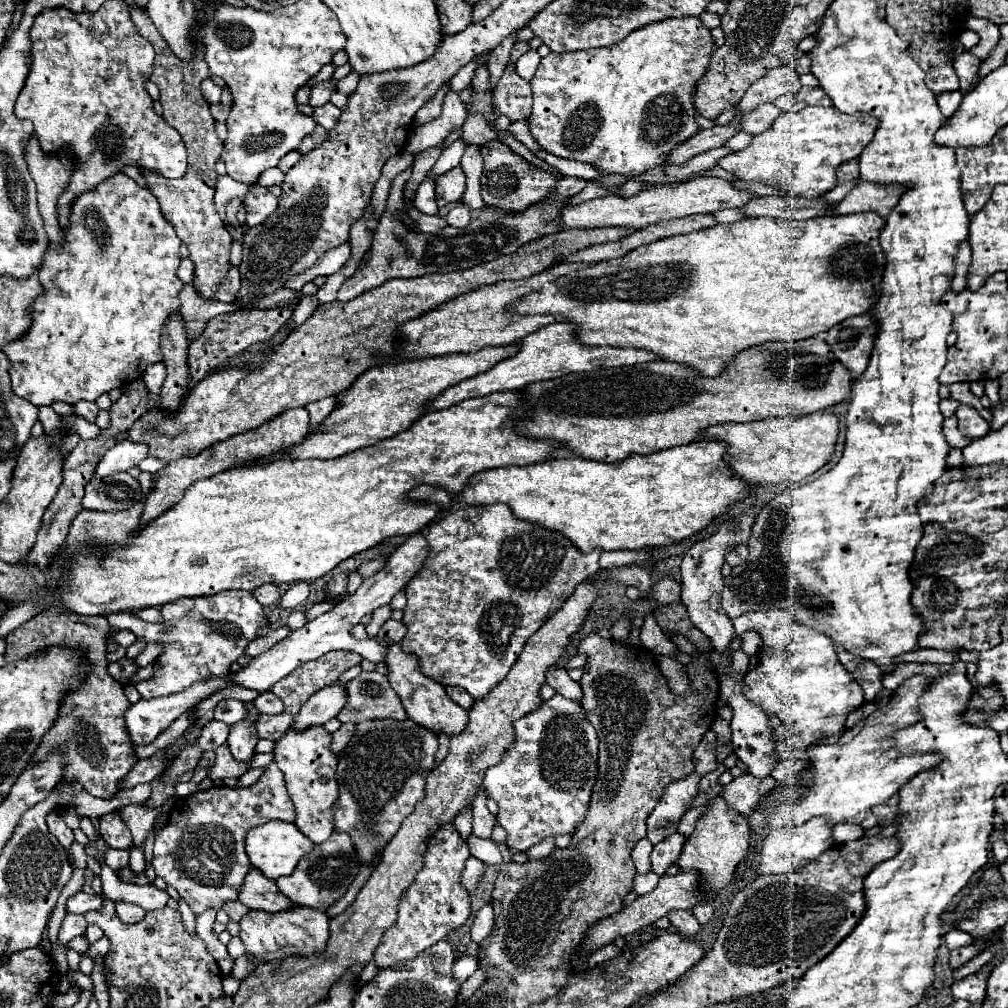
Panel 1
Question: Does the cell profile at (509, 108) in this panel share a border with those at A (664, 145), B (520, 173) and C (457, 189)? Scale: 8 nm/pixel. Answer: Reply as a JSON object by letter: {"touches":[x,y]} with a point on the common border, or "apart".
{"A":{"touches":[532,99]},"B":"apart","C":"apart"}

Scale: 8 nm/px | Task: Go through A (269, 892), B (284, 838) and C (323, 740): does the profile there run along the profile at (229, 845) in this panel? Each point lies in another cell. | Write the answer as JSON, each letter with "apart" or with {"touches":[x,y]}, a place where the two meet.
{"A":{"touches":[243,882]},"B":{"touches":[256,827]},"C":{"touches":[287,789]}}

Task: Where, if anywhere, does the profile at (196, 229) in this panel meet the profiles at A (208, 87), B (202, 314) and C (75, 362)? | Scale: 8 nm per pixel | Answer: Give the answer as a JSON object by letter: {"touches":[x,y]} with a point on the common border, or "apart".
{"A":{"touches":[201,90]},"B":{"touches":[201,295]},"C":{"touches":[164,215]}}

